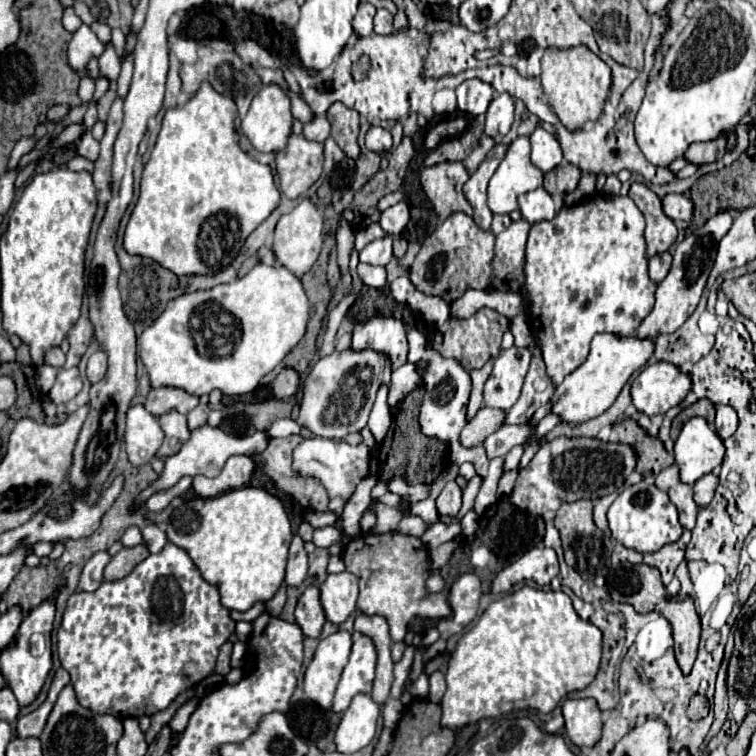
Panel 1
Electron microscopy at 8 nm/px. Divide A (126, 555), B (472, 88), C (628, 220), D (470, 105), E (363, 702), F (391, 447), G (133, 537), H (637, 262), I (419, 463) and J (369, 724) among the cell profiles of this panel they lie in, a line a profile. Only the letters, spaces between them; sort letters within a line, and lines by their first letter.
A
B D
C H
E J
F I
G

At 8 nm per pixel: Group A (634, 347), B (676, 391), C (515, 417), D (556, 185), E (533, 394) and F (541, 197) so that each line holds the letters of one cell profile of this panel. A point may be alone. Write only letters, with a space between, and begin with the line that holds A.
A
B
C E
D
F

